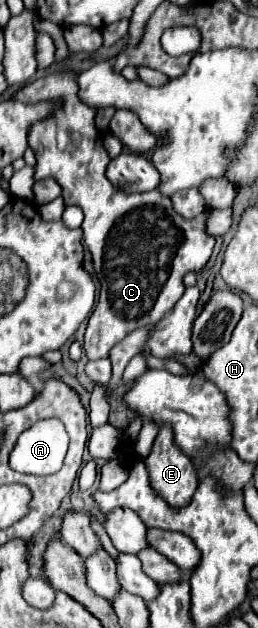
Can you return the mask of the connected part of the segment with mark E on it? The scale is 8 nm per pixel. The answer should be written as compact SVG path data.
M162 427L154 445L152 453L144 459L148 477L150 477L150 487L170 505L170 507L186 507L192 501L192 495L198 487L198 473L194 469L194 463L182 455L182 451L174 445L172 441L172 431L168 427Z

